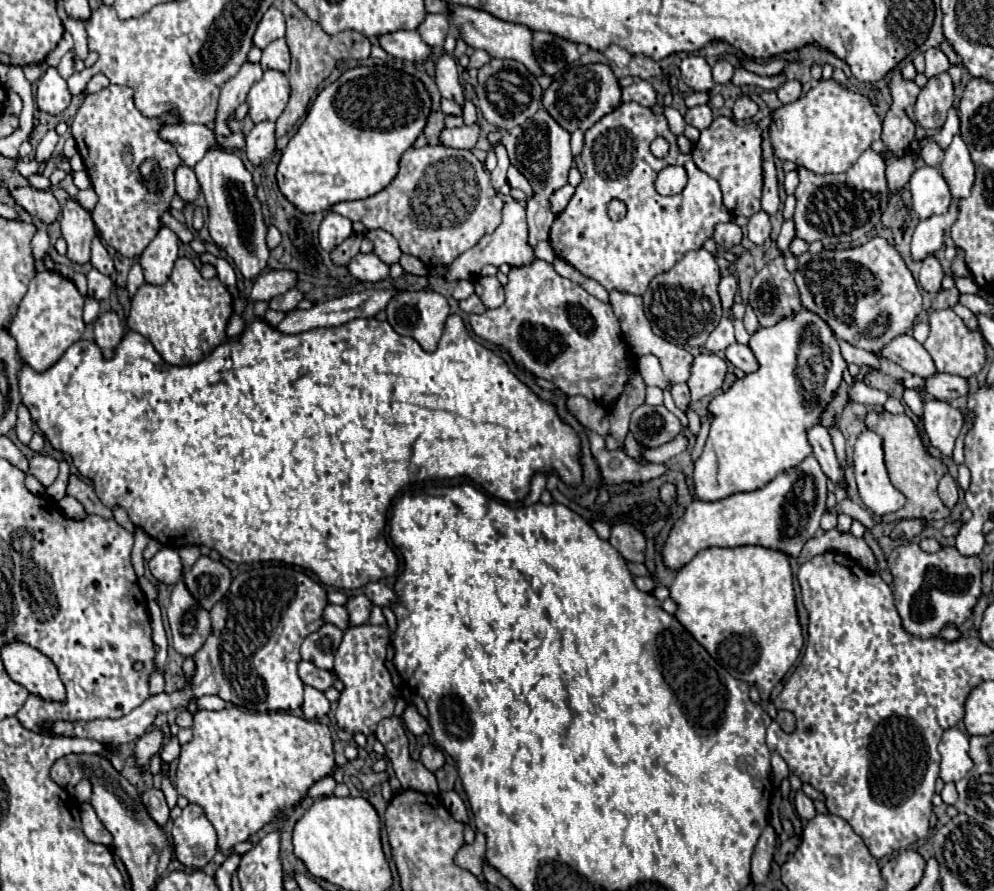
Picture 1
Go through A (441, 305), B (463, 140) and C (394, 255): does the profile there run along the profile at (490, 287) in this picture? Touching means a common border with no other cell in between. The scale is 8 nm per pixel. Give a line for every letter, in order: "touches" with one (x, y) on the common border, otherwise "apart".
A: apart
B: apart
C: apart

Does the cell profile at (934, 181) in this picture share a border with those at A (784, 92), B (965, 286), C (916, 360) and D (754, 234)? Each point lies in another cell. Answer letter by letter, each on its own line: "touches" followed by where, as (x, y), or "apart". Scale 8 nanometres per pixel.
A: apart
B: apart
C: apart
D: apart

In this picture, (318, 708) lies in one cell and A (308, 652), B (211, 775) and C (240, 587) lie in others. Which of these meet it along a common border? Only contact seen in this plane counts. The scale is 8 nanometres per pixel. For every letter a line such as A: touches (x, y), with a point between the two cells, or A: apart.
A: apart
B: touches (312, 719)
C: touches (302, 696)

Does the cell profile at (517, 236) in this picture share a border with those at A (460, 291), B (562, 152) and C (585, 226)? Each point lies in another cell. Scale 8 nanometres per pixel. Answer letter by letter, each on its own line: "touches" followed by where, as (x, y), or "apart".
A: touches (463, 280)
B: touches (526, 225)
C: apart

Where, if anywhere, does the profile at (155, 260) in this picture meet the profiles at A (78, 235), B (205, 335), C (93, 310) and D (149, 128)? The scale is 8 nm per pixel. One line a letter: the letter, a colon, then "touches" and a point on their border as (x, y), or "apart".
A: apart
B: touches (167, 277)
C: apart
D: touches (150, 242)

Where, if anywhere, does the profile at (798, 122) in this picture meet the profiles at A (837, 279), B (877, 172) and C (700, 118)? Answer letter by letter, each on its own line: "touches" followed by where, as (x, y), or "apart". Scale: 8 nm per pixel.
A: apart
B: touches (834, 173)
C: apart

